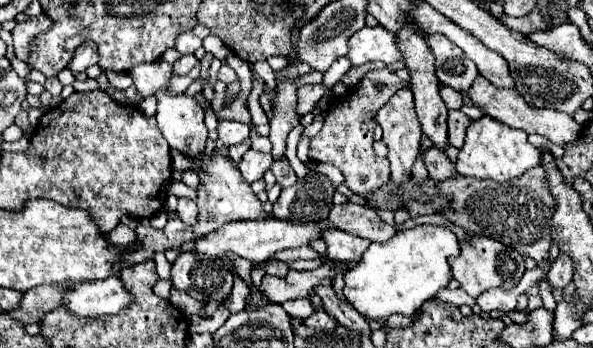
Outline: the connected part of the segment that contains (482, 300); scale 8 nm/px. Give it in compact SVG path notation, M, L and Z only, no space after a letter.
M548 266L542 268L534 268L534 270L526 270L522 280L512 288L512 290L502 290L502 288L490 288L484 294L480 294L476 298L478 306L482 308L482 312L492 312L492 310L500 310L500 312L512 312L516 306L518 296L530 288L530 284L534 284L538 278L544 278L548 272Z

